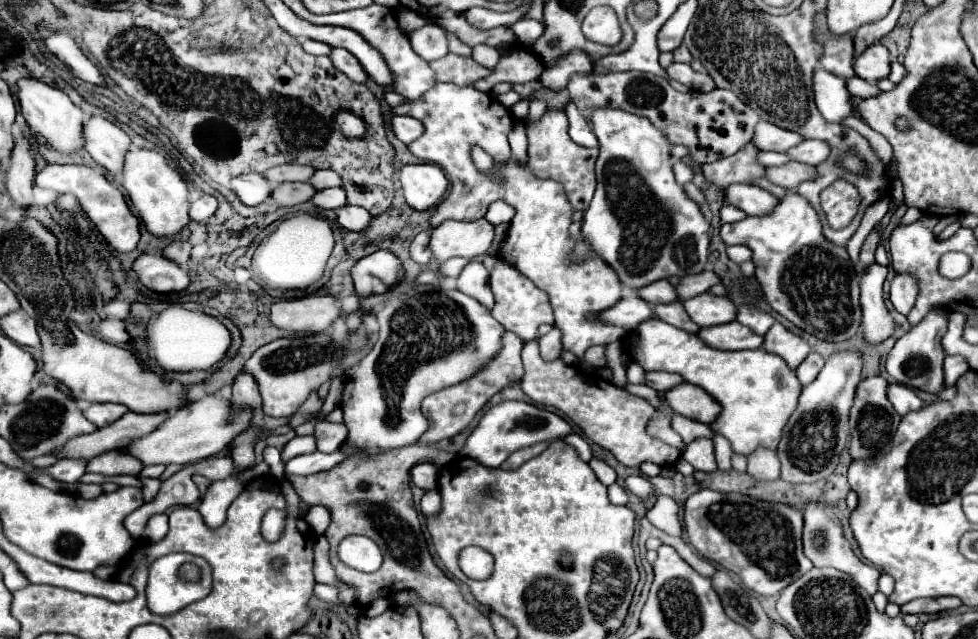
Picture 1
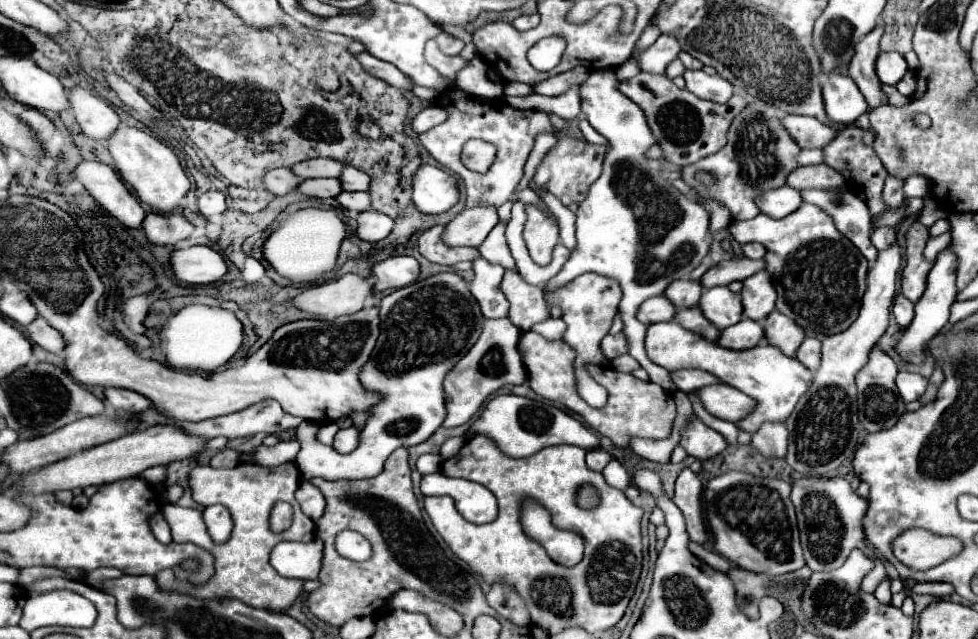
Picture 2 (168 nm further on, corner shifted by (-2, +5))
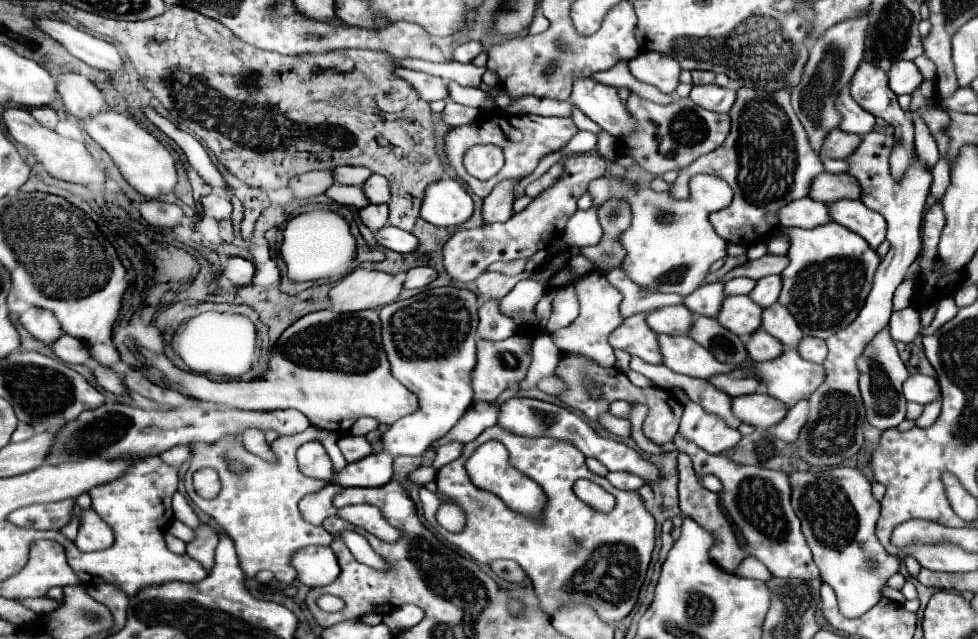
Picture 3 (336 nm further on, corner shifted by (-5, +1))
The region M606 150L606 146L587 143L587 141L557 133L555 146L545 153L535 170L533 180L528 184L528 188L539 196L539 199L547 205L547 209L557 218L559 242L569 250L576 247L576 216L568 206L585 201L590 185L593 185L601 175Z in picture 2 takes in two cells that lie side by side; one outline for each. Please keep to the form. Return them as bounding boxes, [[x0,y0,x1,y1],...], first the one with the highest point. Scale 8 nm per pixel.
[[532,133,607,206],[528,181,576,250]]

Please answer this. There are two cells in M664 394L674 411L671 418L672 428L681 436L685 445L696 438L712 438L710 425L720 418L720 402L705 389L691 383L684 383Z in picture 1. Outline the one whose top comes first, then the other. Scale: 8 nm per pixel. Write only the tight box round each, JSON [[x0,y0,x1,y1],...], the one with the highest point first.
[[664,383,722,424],[671,413,712,445]]

